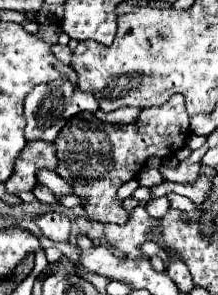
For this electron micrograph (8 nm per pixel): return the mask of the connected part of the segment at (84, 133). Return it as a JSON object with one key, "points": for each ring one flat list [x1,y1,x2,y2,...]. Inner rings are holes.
{"points":[[173,95,161,107,149,107,141,111,141,119,135,125,109,127,101,121,69,119,59,131,53,145,57,147,59,177,71,181,73,195,83,201,87,219,99,223,117,223,123,225,129,219,129,213,123,209,123,201,117,197,117,189,137,177,149,157,169,157,177,153,189,137,189,115,185,111,183,95]]}

